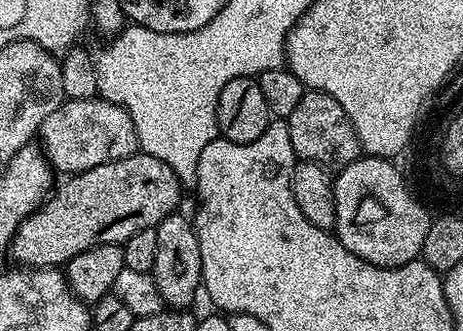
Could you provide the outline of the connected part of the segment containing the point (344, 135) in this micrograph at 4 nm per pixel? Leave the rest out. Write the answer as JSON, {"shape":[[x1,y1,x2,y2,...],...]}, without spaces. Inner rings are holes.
{"shape":[[306,90,303,98,299,98,299,106,291,110,287,123,291,146,298,161,306,160,330,170,340,170,362,155,361,143,355,134,355,126,351,126,351,118,343,114,343,106,339,106,339,102,326,92]]}

